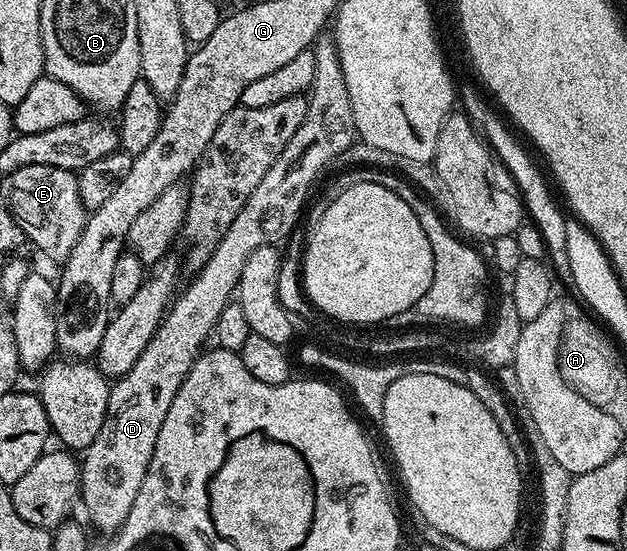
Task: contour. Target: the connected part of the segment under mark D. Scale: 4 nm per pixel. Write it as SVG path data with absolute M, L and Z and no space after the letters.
M327 36L320 37L313 53L315 71L306 95L307 107L301 128L293 132L293 140L285 144L281 156L273 160L273 168L269 168L261 184L253 188L253 196L245 200L241 212L237 212L233 224L229 224L215 245L215 251L198 267L196 274L199 275L184 290L182 287L181 293L172 301L159 323L159 331L153 340L149 340L137 364L114 379L105 424L101 424L97 440L82 451L79 472L81 506L87 509L92 524L99 530L118 532L125 524L125 516L129 516L137 492L141 492L141 480L145 480L145 472L149 472L157 432L161 432L161 424L165 424L169 404L173 404L173 396L177 396L185 376L208 345L217 316L221 316L221 308L225 308L238 291L245 260L249 260L257 248L278 247L279 242L294 232L303 214L307 193L318 180L319 173L357 142L353 104L349 104L349 88L345 88L345 76L334 41Z

